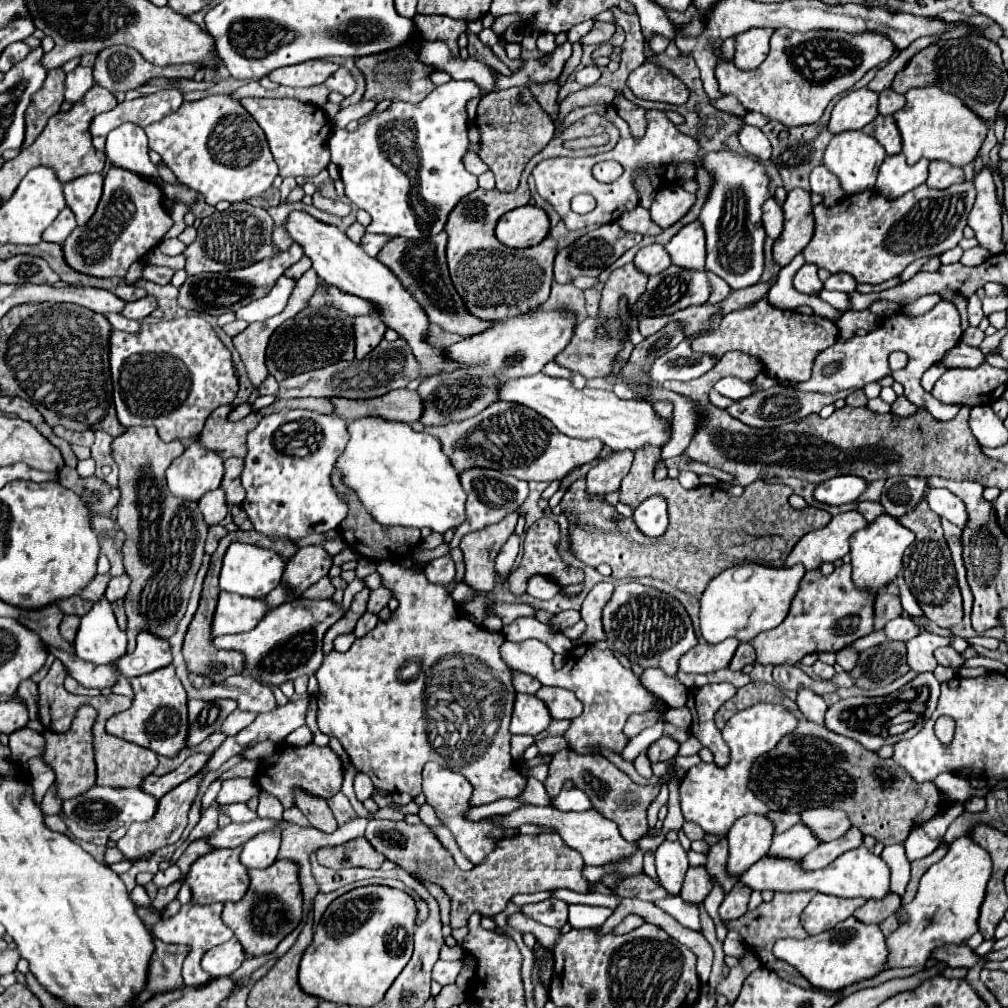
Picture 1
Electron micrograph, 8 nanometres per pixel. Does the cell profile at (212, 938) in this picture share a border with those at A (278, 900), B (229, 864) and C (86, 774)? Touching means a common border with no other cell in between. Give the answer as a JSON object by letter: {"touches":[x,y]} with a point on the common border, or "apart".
{"A":{"touches":[225,923]},"B":{"touches":[206,905]},"C":"apart"}

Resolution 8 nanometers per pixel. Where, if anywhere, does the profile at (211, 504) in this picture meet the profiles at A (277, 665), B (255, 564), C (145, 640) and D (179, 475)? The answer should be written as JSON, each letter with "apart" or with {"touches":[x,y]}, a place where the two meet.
{"A":"apart","B":"apart","C":"apart","D":{"touches":[207,493]}}

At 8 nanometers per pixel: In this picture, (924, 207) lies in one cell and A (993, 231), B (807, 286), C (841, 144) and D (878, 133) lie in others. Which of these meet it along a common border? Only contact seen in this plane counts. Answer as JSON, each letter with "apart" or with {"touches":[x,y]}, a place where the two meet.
{"A":{"touches":[973,201]},"B":{"touches":[812,264]},"C":{"touches":[859,192]},"D":"apart"}

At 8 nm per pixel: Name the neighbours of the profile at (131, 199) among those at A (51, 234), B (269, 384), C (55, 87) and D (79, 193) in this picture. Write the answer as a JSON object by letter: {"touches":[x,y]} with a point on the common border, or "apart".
{"A":{"touches":[69,235]},"B":"apart","C":"apart","D":{"touches":[96,206]}}

